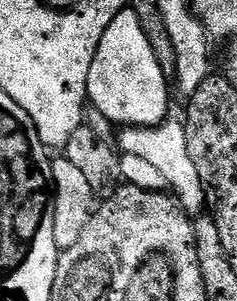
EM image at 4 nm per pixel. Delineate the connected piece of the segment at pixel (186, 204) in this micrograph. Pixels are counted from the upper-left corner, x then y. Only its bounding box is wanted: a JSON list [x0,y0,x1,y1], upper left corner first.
[115,119,205,213]

